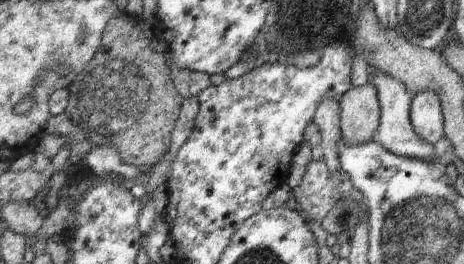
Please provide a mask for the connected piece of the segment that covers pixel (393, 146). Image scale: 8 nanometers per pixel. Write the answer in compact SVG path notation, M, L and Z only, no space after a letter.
M375 68L375 72L369 76L369 79L369 84L371 84L371 86L375 88L375 92L377 92L376 97L379 111L375 140L389 152L402 155L403 157L419 158L419 160L423 160L423 162L433 162L433 160L437 160L438 156L435 154L433 146L429 146L427 142L419 140L419 137L416 137L415 132L413 132L413 127L408 117L409 104L411 104L413 94L409 93L407 88L405 88L399 80L395 80L395 78L391 78L391 76L379 72L377 68Z

